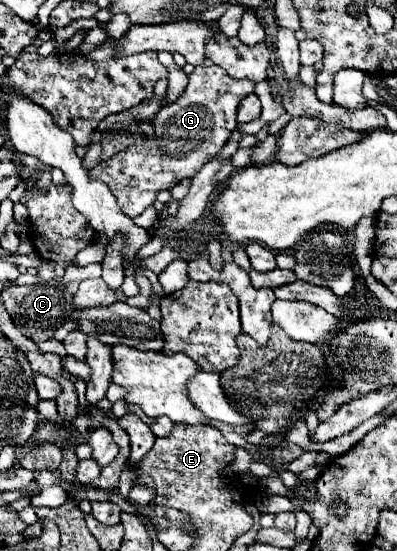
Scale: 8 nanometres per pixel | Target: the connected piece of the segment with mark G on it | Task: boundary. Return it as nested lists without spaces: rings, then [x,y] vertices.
[[[197,66],[189,76],[189,84],[181,98],[161,108],[157,114],[153,124],[155,138],[143,138],[109,162],[97,164],[91,170],[91,176],[109,186],[129,218],[137,218],[155,202],[157,192],[173,188],[183,178],[191,178],[203,164],[219,154],[231,132],[237,128],[237,108],[243,98],[245,90],[239,90],[239,80],[229,78],[223,68]]]

